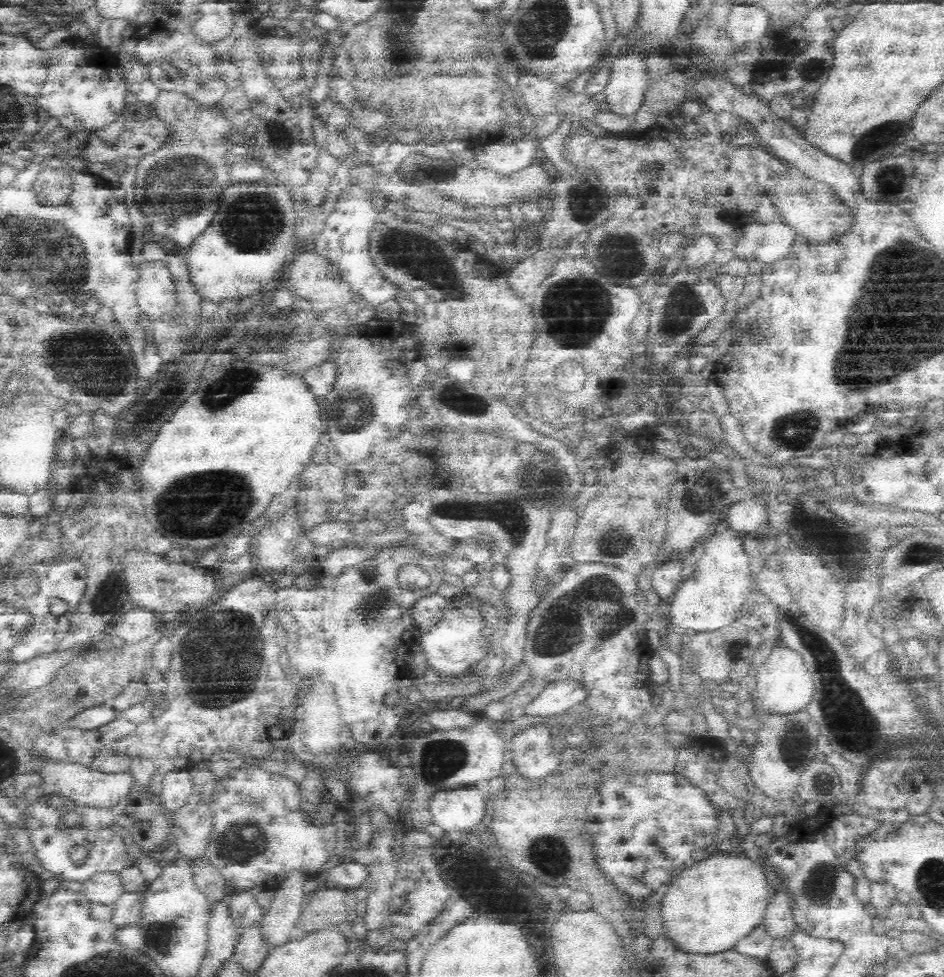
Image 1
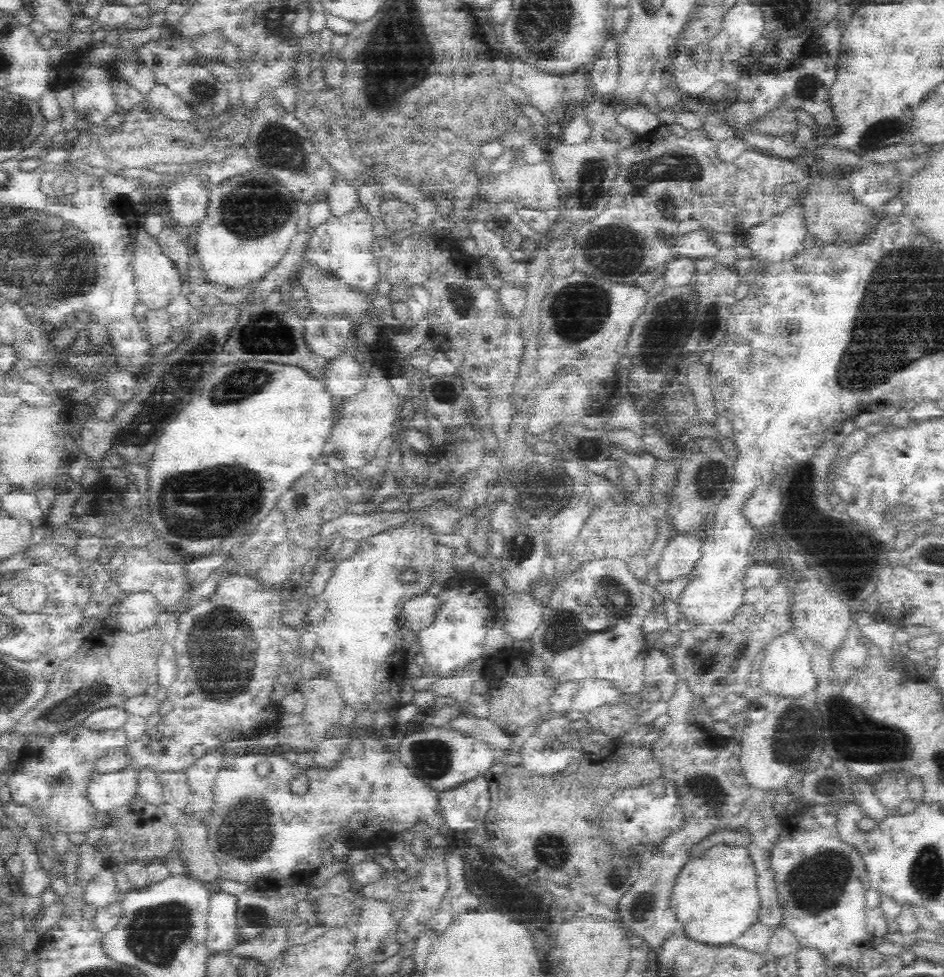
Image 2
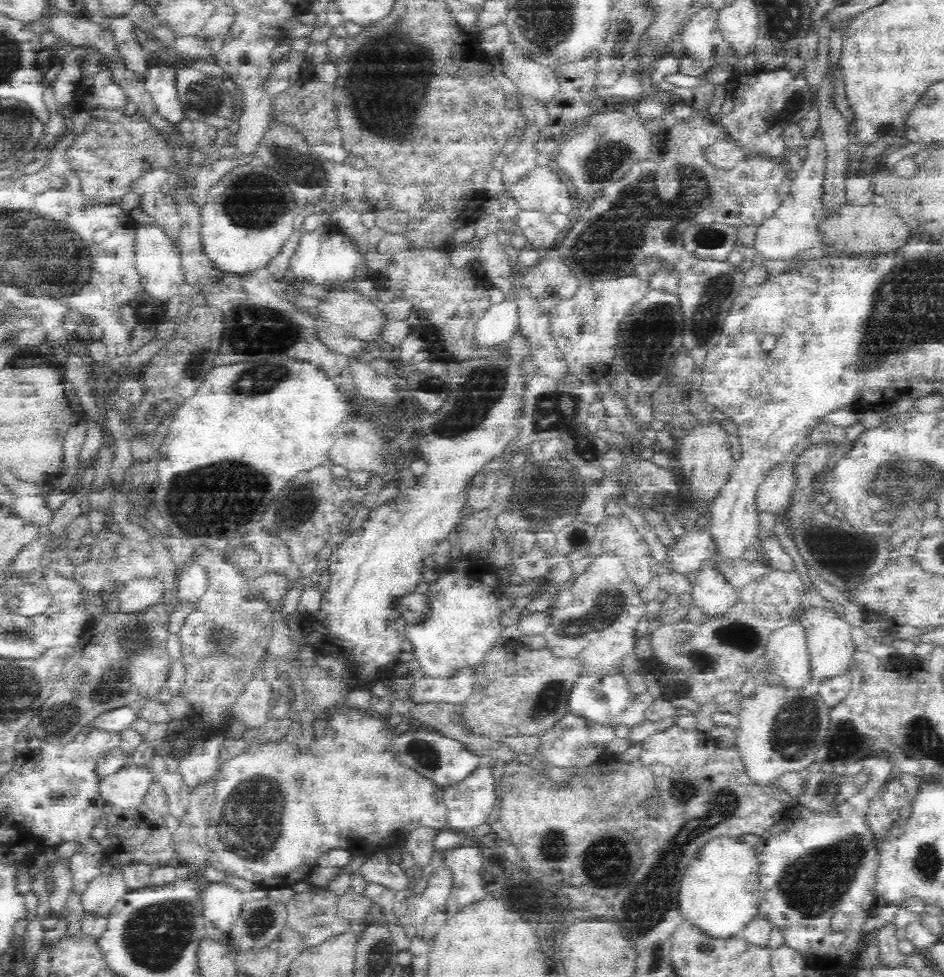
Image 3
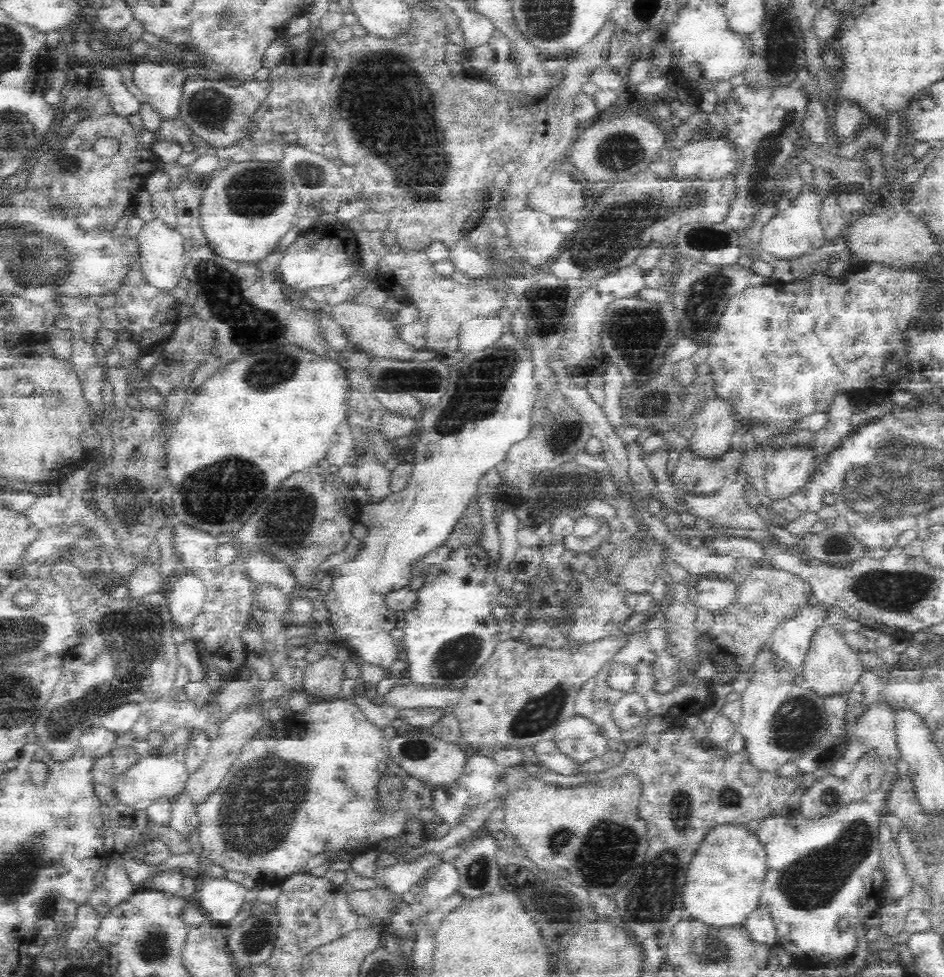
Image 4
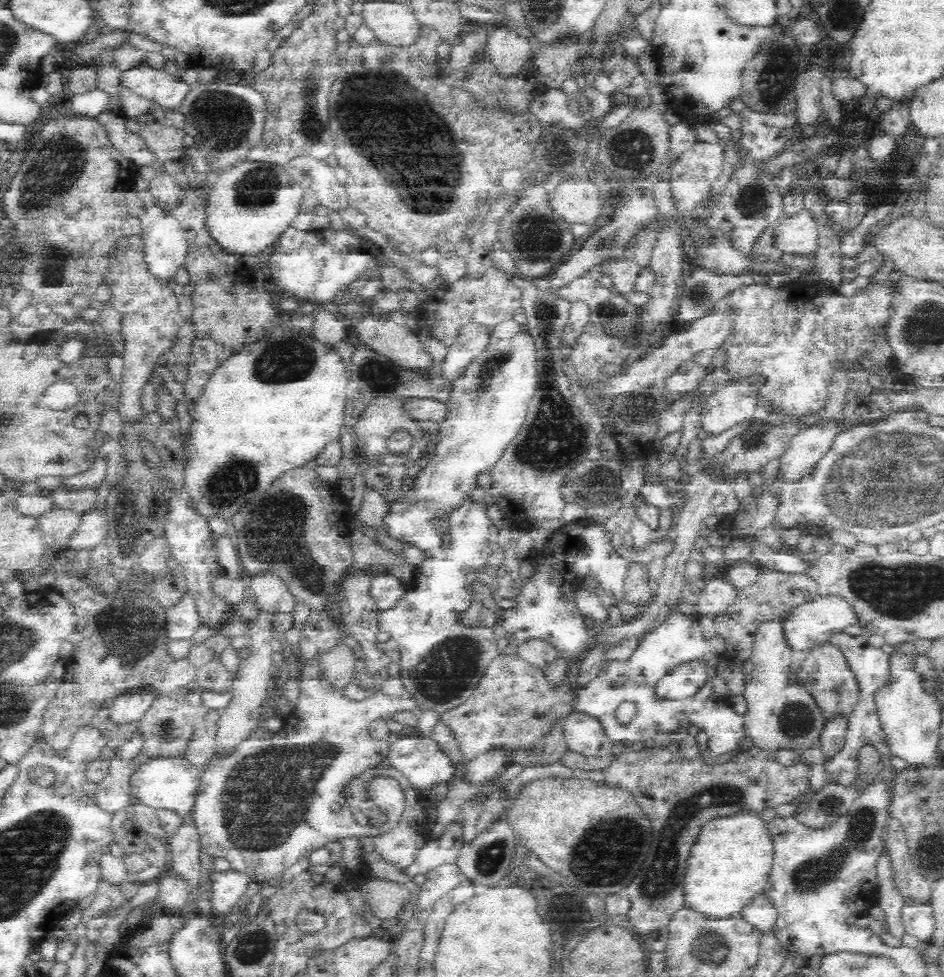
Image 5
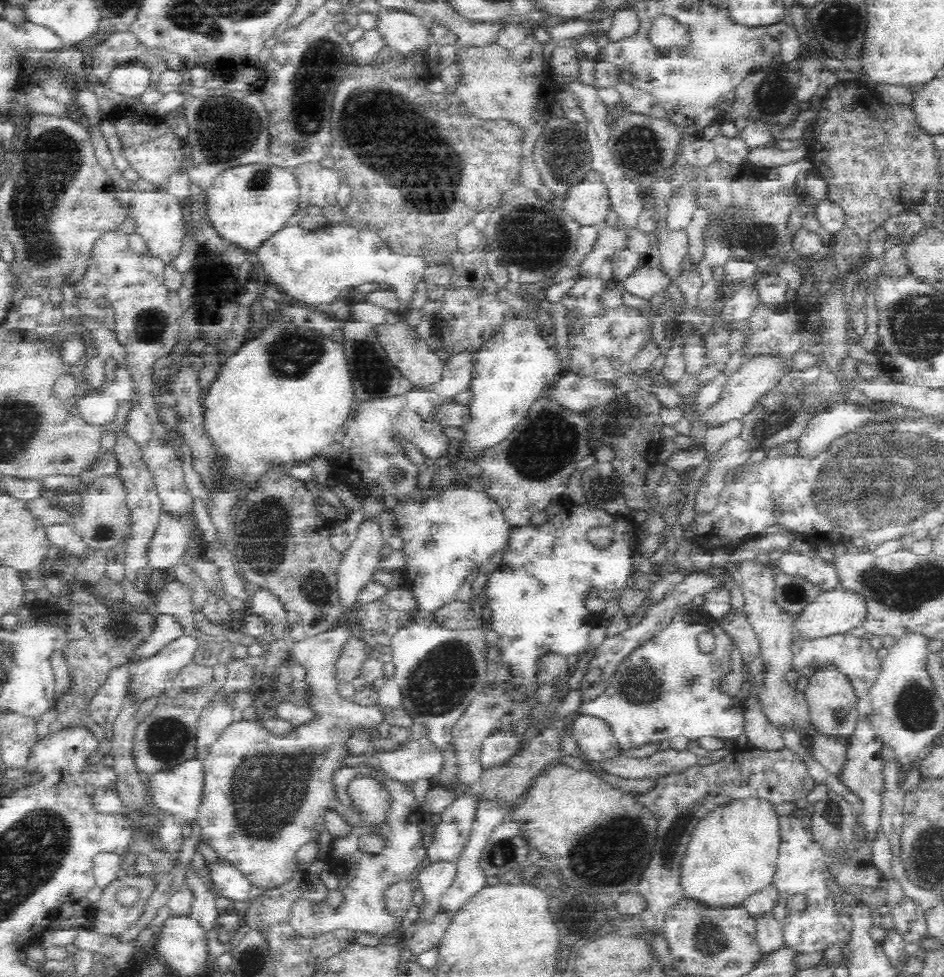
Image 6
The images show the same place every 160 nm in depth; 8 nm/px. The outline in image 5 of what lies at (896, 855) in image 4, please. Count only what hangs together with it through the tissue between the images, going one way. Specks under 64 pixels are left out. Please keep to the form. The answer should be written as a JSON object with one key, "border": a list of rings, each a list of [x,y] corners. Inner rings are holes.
{"border":[[[886,848],[882,849],[877,860],[877,904],[885,912],[885,922],[887,931],[896,938],[902,938],[906,934],[901,923],[901,910],[904,906],[905,898],[900,893],[900,889],[894,886],[894,869],[892,861]]]}

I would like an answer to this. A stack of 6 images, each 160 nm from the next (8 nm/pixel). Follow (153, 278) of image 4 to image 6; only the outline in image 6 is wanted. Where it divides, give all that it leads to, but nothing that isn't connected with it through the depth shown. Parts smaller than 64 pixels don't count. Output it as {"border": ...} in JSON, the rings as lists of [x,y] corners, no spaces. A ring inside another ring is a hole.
{"border":[[[130,191],[126,204],[130,210],[130,219],[136,223],[138,233],[146,243],[150,256],[157,258],[165,265],[171,262],[182,250],[185,233],[185,220],[182,213],[181,201],[169,192],[156,191]]]}

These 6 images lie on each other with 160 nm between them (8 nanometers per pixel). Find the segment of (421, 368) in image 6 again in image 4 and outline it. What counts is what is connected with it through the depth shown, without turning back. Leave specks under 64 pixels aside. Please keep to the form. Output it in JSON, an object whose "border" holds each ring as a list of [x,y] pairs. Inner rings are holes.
{"border":[[[345,300],[340,304],[332,307],[332,320],[340,326],[344,326],[350,336],[348,340],[360,348],[364,348],[364,352],[369,356],[374,355],[378,357],[384,357],[387,359],[396,359],[399,361],[408,361],[411,354],[416,350],[413,345],[404,342],[399,337],[399,332],[396,332],[397,328],[394,328],[394,324],[382,314],[382,308],[374,308],[372,306],[364,306],[364,304],[357,304],[356,300]]]}

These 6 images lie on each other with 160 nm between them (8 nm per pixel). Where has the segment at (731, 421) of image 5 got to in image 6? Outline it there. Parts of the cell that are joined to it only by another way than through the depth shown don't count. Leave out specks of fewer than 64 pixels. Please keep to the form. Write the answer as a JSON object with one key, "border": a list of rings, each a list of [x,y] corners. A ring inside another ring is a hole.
{"border":[[[769,356],[745,361],[740,370],[727,377],[726,384],[721,388],[722,394],[720,394],[718,402],[702,414],[702,422],[705,422],[708,427],[715,427],[722,426],[730,420],[743,419],[752,412],[752,408],[764,394],[772,390],[784,375],[788,375],[783,368],[783,362],[779,358]]]}

